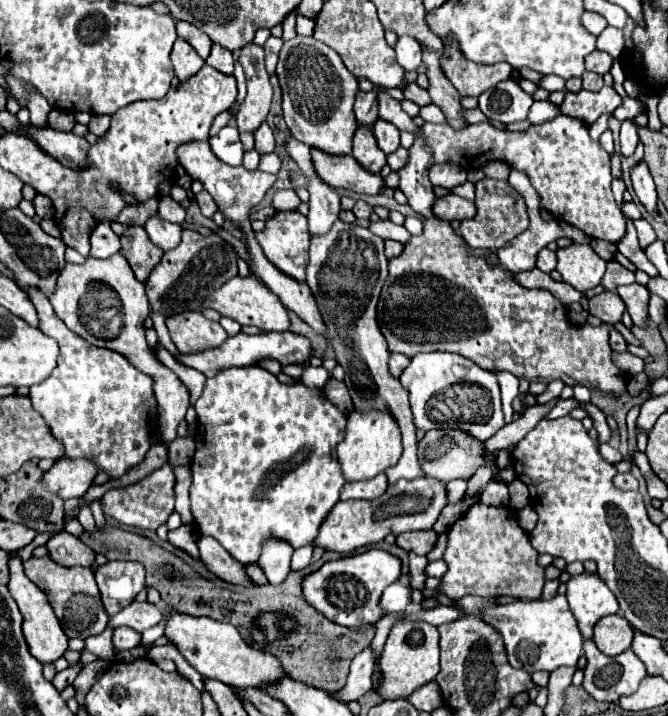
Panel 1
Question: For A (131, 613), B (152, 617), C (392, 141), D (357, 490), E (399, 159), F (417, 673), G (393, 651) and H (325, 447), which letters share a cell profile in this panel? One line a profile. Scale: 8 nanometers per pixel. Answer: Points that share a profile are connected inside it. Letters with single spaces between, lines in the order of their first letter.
A B
C
D
E
F G
H

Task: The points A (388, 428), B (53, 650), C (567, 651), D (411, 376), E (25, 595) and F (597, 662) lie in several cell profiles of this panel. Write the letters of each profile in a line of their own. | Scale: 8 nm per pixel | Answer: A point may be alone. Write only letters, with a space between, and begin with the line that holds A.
A
B E
C
D
F

